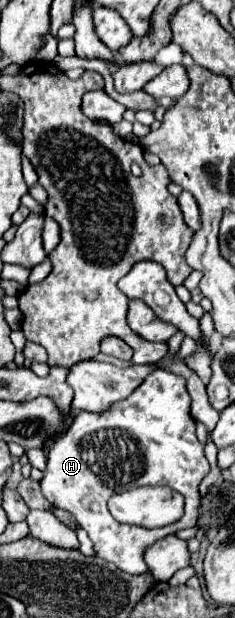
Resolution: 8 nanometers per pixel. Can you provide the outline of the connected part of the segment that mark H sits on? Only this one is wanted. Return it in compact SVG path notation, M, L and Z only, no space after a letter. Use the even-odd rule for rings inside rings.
M155 369L127 399L119 401L115 409L77 415L71 429L49 449L49 463L39 485L49 505L71 513L89 533L97 557L115 563L125 573L139 575L147 571L143 553L149 545L179 529L195 527L199 515L199 485L207 473L209 461L195 435L191 397L185 381L179 375ZM151 483L173 483L167 487L185 497L185 515L177 523L145 529L119 523L111 517L107 509L111 495Z

